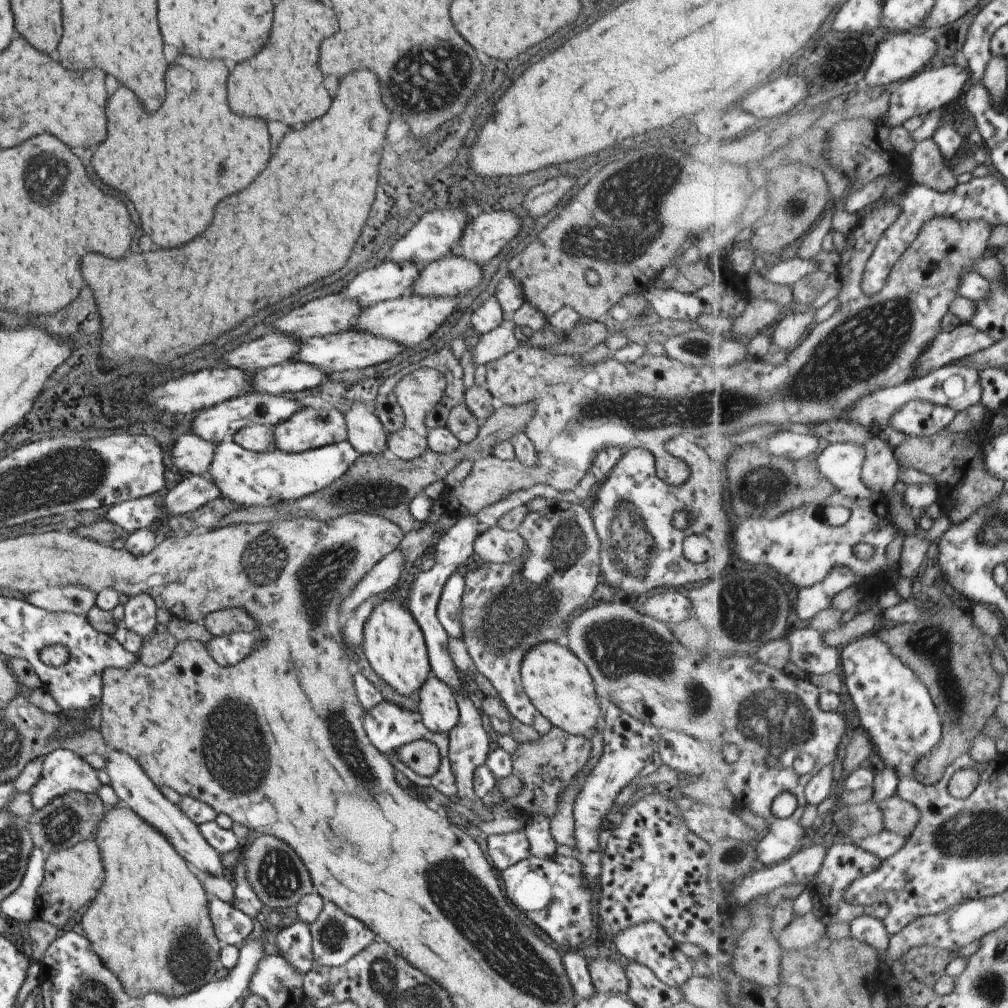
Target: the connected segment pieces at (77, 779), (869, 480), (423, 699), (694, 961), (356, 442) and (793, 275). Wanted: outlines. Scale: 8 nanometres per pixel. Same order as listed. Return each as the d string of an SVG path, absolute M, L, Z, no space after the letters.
M58 748L42 758L40 780L30 788L32 806L34 811L40 810L70 790L97 794L102 786L97 770L88 762L69 749Z
M874 435L867 445L867 454L863 469L864 483L871 490L888 495L901 482L902 465L897 458L896 448Z
M437 677L428 678L417 696L418 713L430 732L450 733L459 720L453 691Z
M646 920L618 932L612 942L622 955L634 962L648 966L652 973L664 984L681 989L681 987L702 967L698 958L688 948L677 944L667 933L662 924Z
M354 401L349 411L344 414L344 420L346 420L347 442L358 455L387 453L387 434L372 406Z
M791 258L778 264L775 263L763 272L766 281L782 286L794 286L803 277L818 271L813 259L801 260Z

